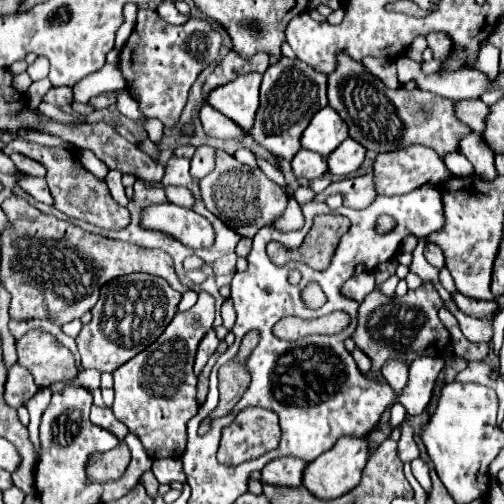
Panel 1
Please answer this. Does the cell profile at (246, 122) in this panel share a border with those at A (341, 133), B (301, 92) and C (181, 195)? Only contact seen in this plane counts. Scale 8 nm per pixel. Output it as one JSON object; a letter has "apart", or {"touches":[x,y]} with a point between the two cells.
{"A":"apart","B":{"touches":[258,103]},"C":"apart"}

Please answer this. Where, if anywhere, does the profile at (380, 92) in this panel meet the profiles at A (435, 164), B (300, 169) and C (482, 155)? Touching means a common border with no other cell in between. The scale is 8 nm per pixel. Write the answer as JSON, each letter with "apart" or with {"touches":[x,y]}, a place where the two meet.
{"A":{"touches":[414,145]},"B":"apart","C":{"touches":[460,138]}}

